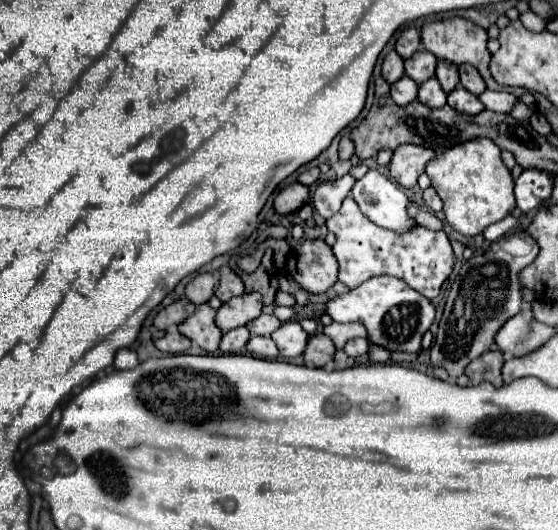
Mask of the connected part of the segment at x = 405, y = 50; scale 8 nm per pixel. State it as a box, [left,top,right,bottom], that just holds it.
[396,27,420,59]

